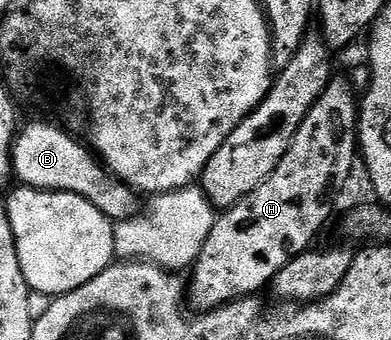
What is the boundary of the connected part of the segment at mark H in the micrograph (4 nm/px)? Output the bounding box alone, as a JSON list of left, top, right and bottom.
[186,77,358,313]

